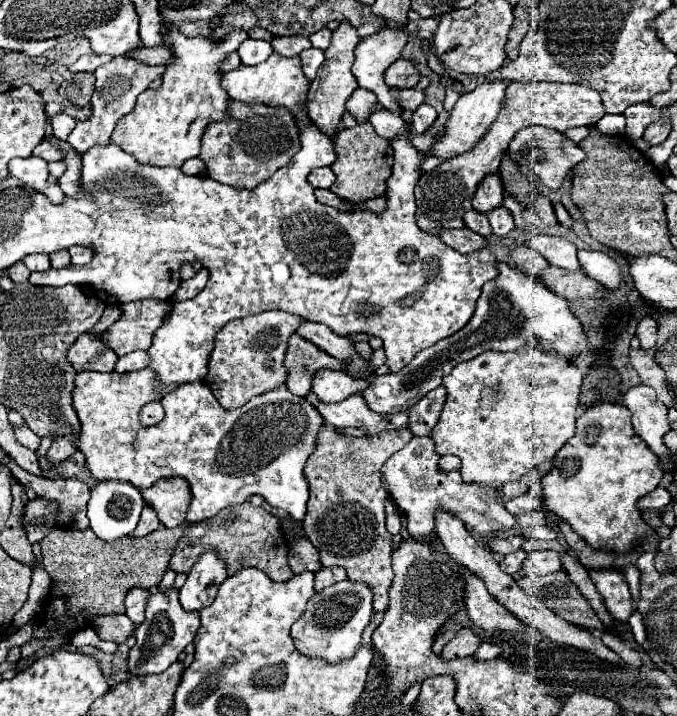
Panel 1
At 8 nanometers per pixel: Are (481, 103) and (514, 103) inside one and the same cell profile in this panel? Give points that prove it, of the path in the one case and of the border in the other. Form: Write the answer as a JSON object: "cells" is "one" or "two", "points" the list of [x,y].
{"cells":"two","points":[[461,154],[470,151],[489,130],[493,121],[497,119],[501,110],[501,103],[503,103],[505,98],[505,91],[508,89],[510,82]]}

